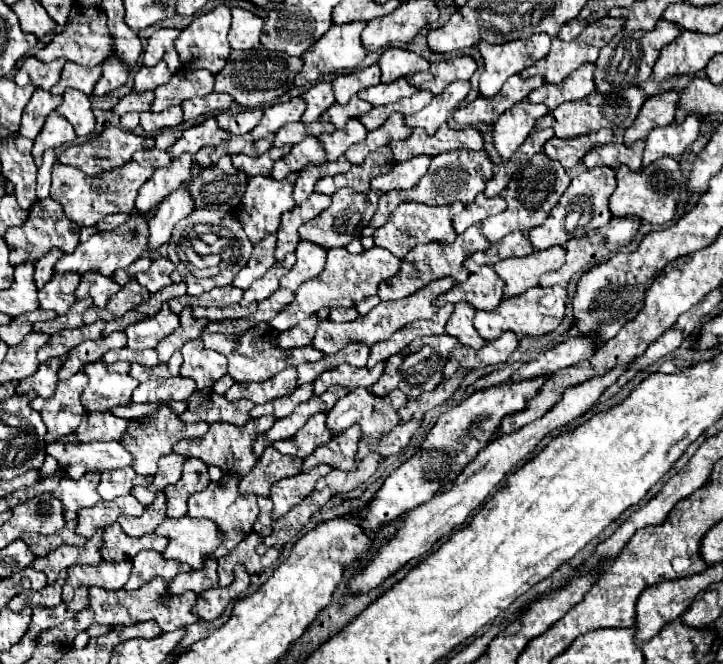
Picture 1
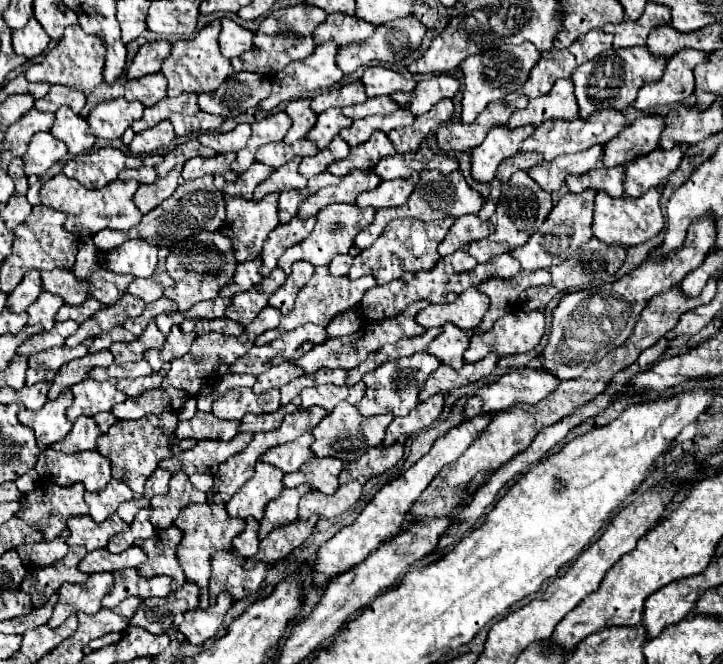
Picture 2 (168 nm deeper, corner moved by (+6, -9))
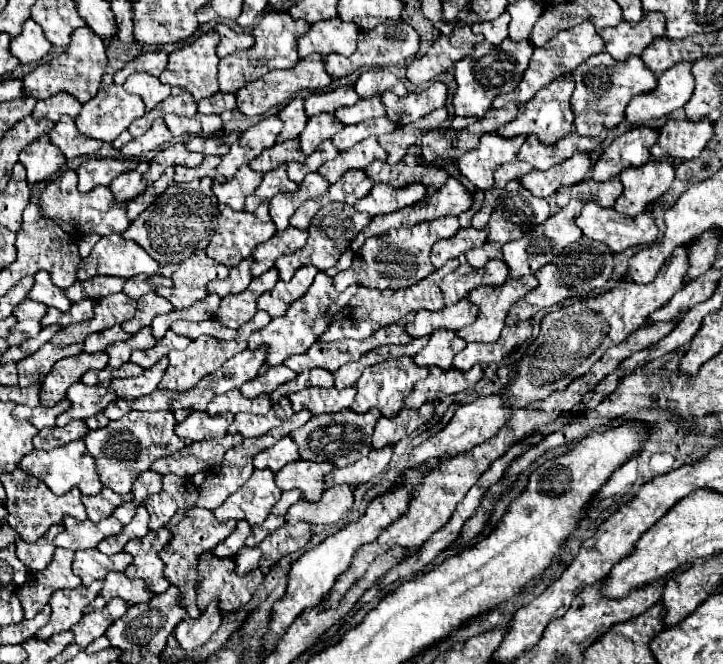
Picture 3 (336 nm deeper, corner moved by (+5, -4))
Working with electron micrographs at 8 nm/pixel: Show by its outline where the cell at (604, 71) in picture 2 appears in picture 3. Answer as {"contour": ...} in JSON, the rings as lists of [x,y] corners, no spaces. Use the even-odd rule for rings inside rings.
{"contour":[[[607,52],[587,57],[575,71],[575,91],[571,97],[571,109],[575,113],[575,131],[579,135],[599,135],[603,127],[615,127],[625,121],[625,107],[631,97],[653,91],[657,87],[655,75],[643,67],[643,59],[637,55],[627,57],[623,63],[615,61]]]}

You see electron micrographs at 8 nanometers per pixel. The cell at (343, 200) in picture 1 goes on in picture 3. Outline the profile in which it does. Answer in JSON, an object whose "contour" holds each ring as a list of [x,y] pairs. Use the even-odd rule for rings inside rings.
{"contour":[[[345,203],[323,205],[323,209],[317,211],[315,219],[309,225],[309,239],[307,239],[305,247],[301,247],[299,251],[293,251],[291,255],[281,255],[275,261],[275,267],[279,269],[279,277],[283,281],[289,281],[293,277],[293,273],[303,265],[313,265],[319,271],[333,267],[337,263],[337,259],[341,257],[341,253],[349,249],[349,243],[357,237],[357,233],[363,231],[369,223],[371,223],[371,215],[363,215],[363,213],[355,211],[353,205],[345,205]]]}

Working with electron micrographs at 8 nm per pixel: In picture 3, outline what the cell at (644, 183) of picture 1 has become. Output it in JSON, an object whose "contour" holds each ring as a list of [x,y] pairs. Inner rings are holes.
{"contour":[[[587,201],[577,225],[583,235],[609,245],[613,253],[621,253],[633,245],[647,245],[657,239],[657,225],[653,213],[647,209],[643,215],[619,215],[613,207],[601,207],[599,201]]]}

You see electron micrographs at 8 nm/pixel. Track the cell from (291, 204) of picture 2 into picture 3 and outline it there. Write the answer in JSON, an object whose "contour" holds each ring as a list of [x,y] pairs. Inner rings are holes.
{"contour":[[[287,192],[275,195],[275,199],[271,199],[269,213],[271,213],[271,219],[275,221],[275,225],[277,225],[279,231],[283,231],[283,229],[289,227],[289,219],[295,213],[293,197],[293,193]]]}

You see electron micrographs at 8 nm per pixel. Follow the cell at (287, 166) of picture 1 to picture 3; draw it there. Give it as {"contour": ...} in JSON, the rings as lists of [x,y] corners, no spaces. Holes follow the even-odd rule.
{"contour":[[[283,163],[283,167],[277,167],[275,171],[269,171],[267,175],[263,175],[263,181],[257,187],[257,191],[247,197],[245,209],[255,211],[259,207],[259,203],[273,199],[277,193],[297,191],[297,189],[299,189],[299,185],[287,177],[287,165]]]}

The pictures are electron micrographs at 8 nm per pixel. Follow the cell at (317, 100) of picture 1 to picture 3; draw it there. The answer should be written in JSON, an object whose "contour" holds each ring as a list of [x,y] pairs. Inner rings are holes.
{"contour":[[[297,97],[293,99],[289,105],[285,105],[281,111],[279,111],[279,119],[285,123],[283,131],[279,133],[277,141],[287,141],[287,139],[297,139],[299,133],[303,131],[303,127],[307,125],[307,113],[303,111],[303,99]]]}

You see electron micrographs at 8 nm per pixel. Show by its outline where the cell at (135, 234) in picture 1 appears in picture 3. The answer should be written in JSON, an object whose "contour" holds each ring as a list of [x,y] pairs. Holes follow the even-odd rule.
{"contour":[[[39,271],[35,273],[35,285],[33,289],[27,293],[29,299],[45,303],[49,307],[57,307],[61,311],[69,311],[71,301],[65,295],[65,289],[55,287],[55,283],[51,283],[51,275],[47,275],[47,271]]]}

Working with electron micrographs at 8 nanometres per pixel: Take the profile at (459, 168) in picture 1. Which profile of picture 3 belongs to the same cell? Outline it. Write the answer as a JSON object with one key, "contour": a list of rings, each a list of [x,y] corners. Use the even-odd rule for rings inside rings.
{"contour":[[[449,177],[447,183],[445,183],[441,189],[431,191],[431,187],[427,187],[425,199],[419,201],[419,203],[415,203],[415,207],[403,207],[403,211],[395,211],[395,215],[377,215],[377,217],[373,217],[373,221],[369,223],[369,227],[365,227],[365,229],[351,241],[351,251],[357,251],[357,249],[363,245],[365,239],[377,237],[377,235],[381,235],[381,233],[385,233],[385,231],[389,231],[389,229],[413,227],[413,225],[417,225],[417,223],[421,223],[421,221],[433,221],[433,219],[439,219],[439,217],[445,217],[445,215],[455,215],[455,217],[457,217],[457,215],[461,215],[463,211],[471,209],[471,205],[473,205],[473,195],[465,189],[465,185],[463,185],[459,179]]]}

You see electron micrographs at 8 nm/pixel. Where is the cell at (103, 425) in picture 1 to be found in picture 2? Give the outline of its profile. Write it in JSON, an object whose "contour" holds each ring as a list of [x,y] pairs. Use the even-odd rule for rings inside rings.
{"contour":[[[82,416],[72,424],[72,430],[68,432],[68,436],[60,442],[54,442],[50,448],[64,452],[64,454],[76,454],[76,452],[82,452],[82,450],[88,450],[88,448],[94,450],[94,444],[96,444],[100,434],[102,432],[94,424],[94,420],[88,418],[88,416]],[[86,444],[90,444],[90,446],[86,446]]]}

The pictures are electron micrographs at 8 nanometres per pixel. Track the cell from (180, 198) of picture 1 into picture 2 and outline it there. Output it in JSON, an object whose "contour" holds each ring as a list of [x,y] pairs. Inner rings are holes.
{"contour":[[[130,240],[106,256],[106,268],[114,274],[132,274],[136,278],[150,278],[156,270],[158,248],[144,240]]]}

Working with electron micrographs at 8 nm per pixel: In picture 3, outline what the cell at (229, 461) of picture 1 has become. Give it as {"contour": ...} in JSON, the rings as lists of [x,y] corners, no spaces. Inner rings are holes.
{"contour":[[[225,435],[191,443],[167,459],[157,459],[151,469],[161,475],[175,473],[179,477],[191,477],[197,471],[209,471],[211,467],[219,465],[225,451],[237,447],[239,443],[243,443],[243,435]]]}

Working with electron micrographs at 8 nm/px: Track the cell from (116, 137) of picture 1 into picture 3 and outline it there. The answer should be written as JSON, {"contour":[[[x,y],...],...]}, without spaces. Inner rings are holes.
{"contour":[[[89,157],[77,169],[79,191],[87,193],[87,191],[91,191],[97,185],[109,185],[119,173],[133,171],[133,169],[137,169],[137,165],[139,165],[139,161],[135,161],[135,159],[115,159],[115,157],[99,159],[99,157]]]}

